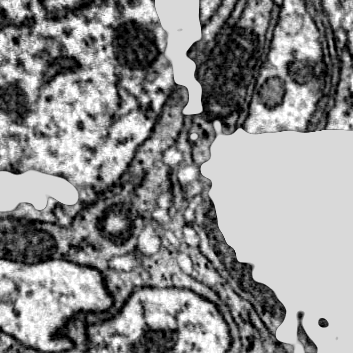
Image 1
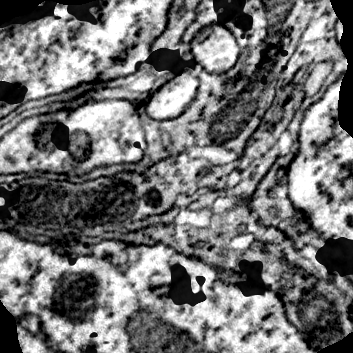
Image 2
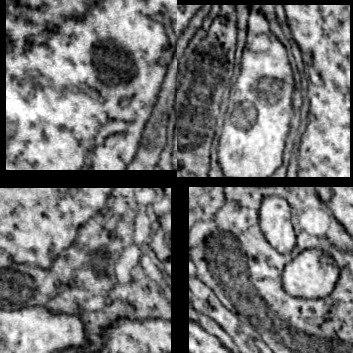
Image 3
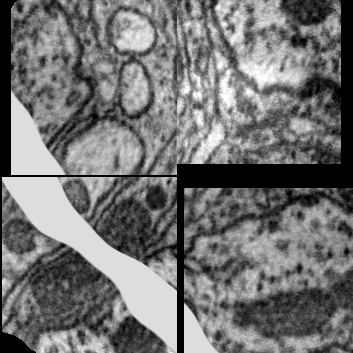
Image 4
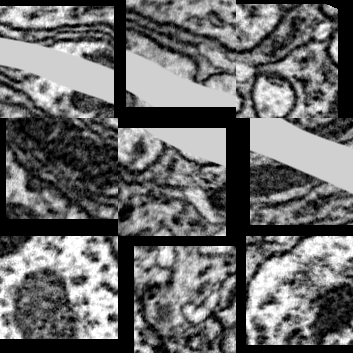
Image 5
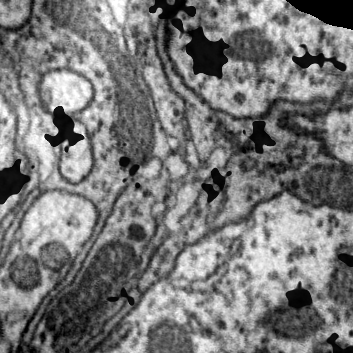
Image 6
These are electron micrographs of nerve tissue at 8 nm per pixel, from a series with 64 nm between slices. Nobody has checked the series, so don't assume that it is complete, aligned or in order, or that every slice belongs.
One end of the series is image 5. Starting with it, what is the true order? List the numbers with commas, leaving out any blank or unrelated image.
5, 2, 4, 6, 3, 1

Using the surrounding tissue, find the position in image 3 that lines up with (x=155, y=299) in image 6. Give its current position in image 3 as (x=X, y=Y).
(x=140, y=100)

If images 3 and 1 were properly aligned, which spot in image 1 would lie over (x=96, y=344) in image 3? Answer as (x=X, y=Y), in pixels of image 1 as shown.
(x=106, y=304)

